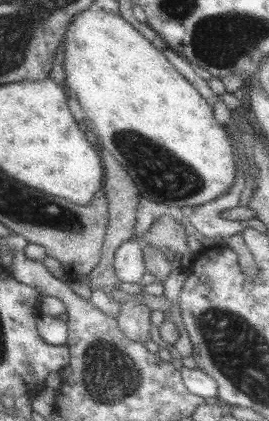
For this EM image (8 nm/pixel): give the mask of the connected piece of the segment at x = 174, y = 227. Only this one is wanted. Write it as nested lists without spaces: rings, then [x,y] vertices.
[[[161,215],[144,234],[133,235],[133,240],[141,245],[147,243],[161,251],[169,248],[175,255],[189,257],[189,248],[185,242],[185,228],[175,215]]]

